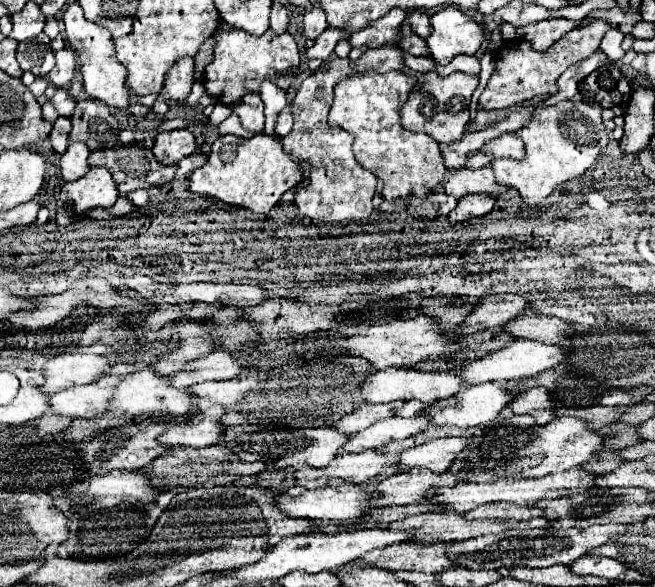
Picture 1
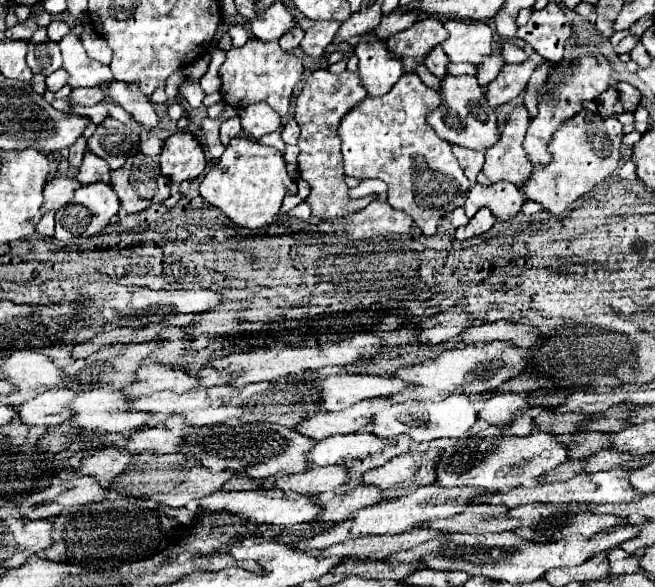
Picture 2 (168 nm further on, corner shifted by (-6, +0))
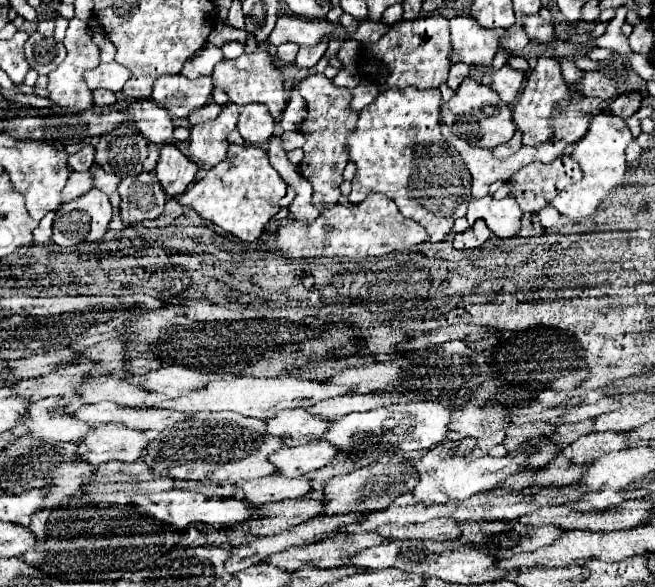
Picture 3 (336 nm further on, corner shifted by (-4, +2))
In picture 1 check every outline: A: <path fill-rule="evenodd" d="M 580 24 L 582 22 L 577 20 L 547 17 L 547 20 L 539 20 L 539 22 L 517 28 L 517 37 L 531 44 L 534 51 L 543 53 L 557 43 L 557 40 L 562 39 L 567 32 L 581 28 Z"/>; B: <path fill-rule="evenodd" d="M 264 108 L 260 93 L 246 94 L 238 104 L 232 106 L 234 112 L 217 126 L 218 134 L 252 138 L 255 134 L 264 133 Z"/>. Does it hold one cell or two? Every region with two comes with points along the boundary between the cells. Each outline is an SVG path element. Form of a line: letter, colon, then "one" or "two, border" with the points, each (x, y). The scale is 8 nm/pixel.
A: one
B: two, border (234, 111), (239, 122), (246, 129), (255, 133)

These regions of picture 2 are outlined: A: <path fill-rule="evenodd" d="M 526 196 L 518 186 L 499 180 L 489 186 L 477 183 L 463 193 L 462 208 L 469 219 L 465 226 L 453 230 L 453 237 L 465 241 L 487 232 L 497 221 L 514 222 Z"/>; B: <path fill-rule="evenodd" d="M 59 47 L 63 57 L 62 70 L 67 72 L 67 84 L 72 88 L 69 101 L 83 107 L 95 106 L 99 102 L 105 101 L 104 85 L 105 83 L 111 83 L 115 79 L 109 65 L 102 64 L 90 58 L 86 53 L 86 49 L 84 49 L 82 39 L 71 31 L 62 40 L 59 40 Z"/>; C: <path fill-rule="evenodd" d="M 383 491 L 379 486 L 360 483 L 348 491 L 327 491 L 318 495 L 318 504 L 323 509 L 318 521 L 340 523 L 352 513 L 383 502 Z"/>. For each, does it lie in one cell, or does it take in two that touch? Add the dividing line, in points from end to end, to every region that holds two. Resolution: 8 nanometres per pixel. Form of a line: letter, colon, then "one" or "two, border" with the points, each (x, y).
A: two, border (469, 219), (481, 207), (485, 207), (496, 221)
B: two, border (103, 86), (81, 86), (72, 89)
C: one

